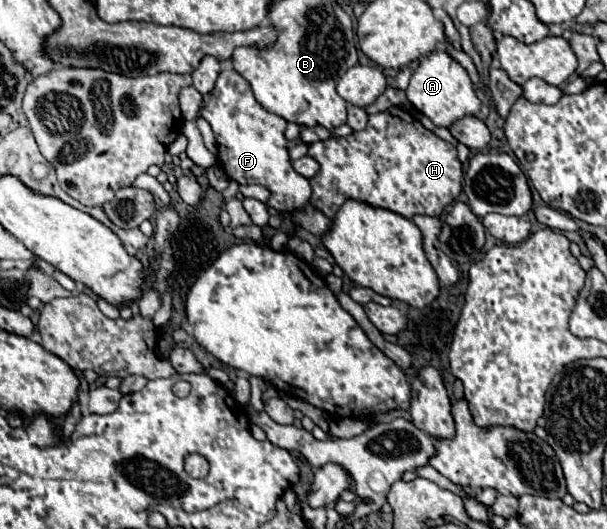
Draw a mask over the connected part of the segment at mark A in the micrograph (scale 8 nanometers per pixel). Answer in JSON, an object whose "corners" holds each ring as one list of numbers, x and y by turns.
{"corners":[[436,50,420,60,420,66,412,74,406,88,406,96,416,106,416,110,428,116,438,128,450,128,452,122,458,122,464,116,476,116,482,106,468,72,444,50]]}

